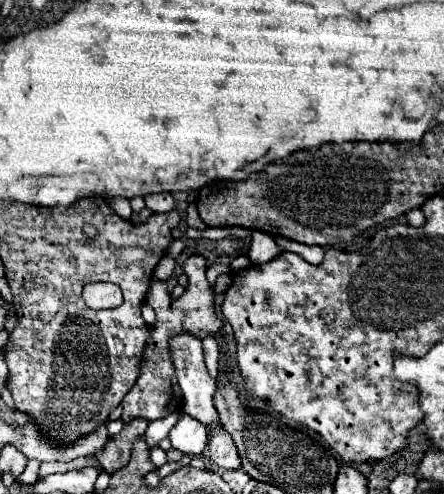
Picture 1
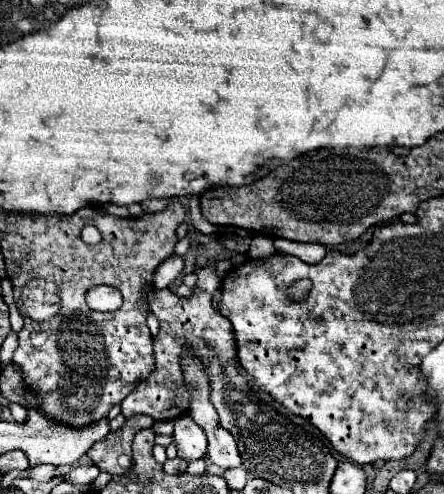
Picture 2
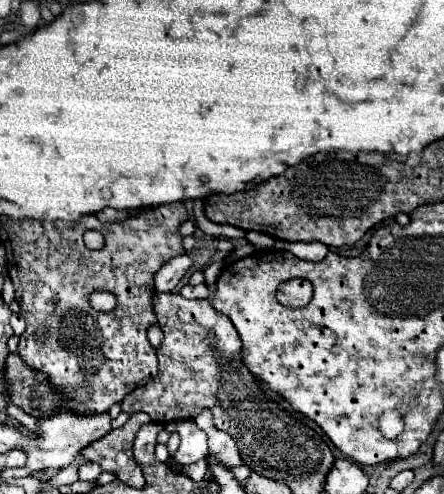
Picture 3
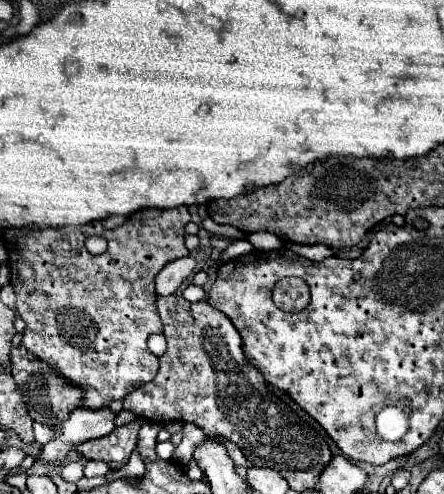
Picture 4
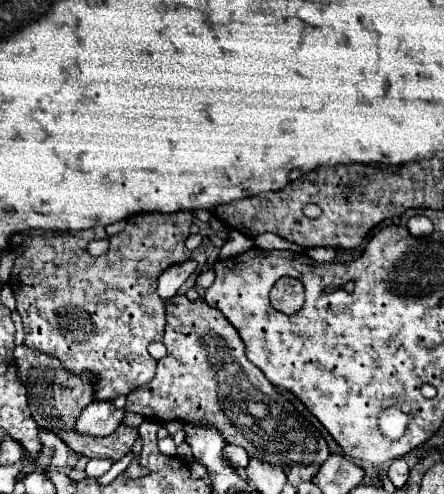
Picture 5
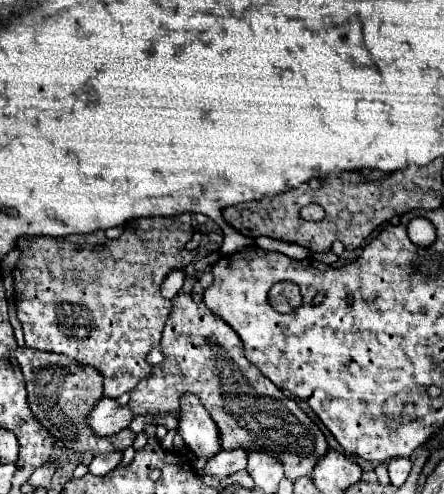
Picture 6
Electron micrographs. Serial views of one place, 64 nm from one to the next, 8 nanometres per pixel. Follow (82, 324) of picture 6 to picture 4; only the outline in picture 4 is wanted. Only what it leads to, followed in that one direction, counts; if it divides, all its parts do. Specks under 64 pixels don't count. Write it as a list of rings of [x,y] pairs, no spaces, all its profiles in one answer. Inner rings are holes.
[[[178,206],[178,208],[168,208],[168,210],[156,210],[156,208],[148,208],[140,212],[140,218],[130,218],[126,220],[122,226],[114,228],[114,230],[104,230],[104,226],[94,220],[88,224],[80,224],[80,226],[60,226],[60,228],[6,228],[2,230],[2,242],[8,248],[8,264],[10,266],[10,284],[14,286],[16,292],[16,306],[18,306],[18,316],[22,320],[26,320],[26,330],[22,334],[22,348],[26,348],[36,360],[44,360],[60,378],[64,378],[68,384],[72,382],[74,386],[78,386],[84,396],[80,406],[82,408],[90,408],[90,410],[100,410],[106,408],[110,402],[114,400],[122,400],[126,394],[130,394],[134,388],[140,388],[144,384],[148,384],[156,372],[158,372],[158,358],[148,350],[146,346],[146,338],[152,332],[162,332],[162,322],[158,318],[156,312],[156,294],[154,294],[154,276],[172,260],[188,256],[188,250],[184,246],[184,226],[190,222],[190,212],[186,206]],[[88,232],[98,232],[100,236],[104,236],[108,240],[108,250],[104,254],[92,256],[86,248],[84,248],[84,240],[88,236]]]

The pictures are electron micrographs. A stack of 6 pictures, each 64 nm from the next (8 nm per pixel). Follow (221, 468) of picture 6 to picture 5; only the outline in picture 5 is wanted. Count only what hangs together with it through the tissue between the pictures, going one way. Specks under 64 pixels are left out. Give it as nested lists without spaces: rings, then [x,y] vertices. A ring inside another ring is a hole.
[[[226,444],[226,448],[224,448],[224,458],[226,458],[234,468],[238,468],[238,466],[248,466],[248,460],[250,460],[244,448],[232,446],[232,444]]]

